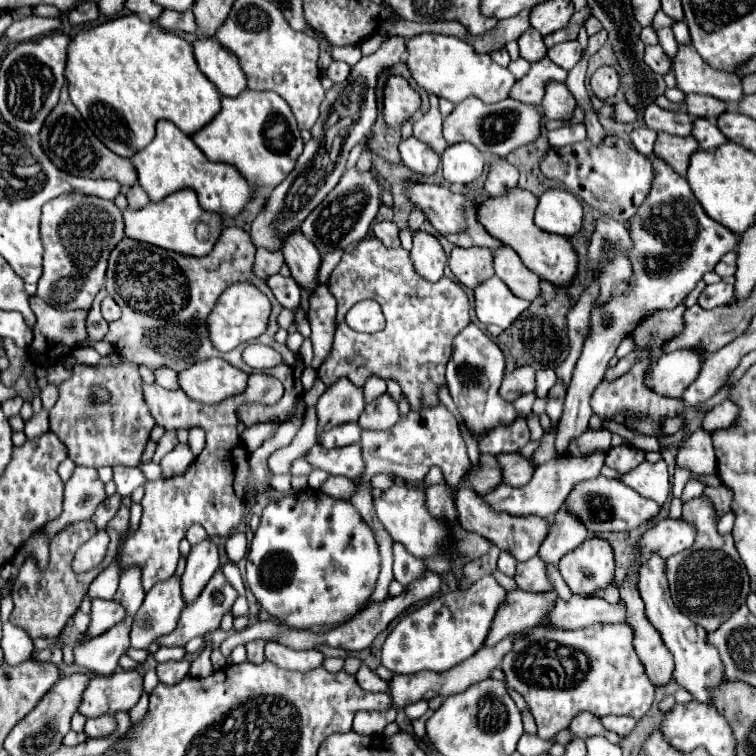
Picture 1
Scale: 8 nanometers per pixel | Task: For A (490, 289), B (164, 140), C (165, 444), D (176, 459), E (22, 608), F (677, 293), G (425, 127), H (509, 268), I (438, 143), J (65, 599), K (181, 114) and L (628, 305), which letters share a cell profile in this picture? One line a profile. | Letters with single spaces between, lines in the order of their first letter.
A
B
C
D
E J
F L
G I
H
K

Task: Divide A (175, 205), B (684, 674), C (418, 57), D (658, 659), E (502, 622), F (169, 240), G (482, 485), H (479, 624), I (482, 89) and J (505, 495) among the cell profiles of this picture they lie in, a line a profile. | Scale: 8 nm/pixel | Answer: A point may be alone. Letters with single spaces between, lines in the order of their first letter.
A F
B
C I
D
E
G
H
J

